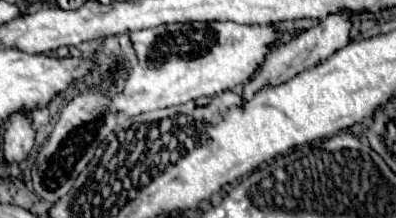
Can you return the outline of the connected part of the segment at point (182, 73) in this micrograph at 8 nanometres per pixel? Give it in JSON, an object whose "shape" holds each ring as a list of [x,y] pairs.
{"shape":[[[186,22],[130,32],[138,64],[132,68],[122,94],[114,98],[114,110],[138,116],[232,90],[262,66],[268,46],[278,36],[272,26],[240,26],[234,22]]]}

